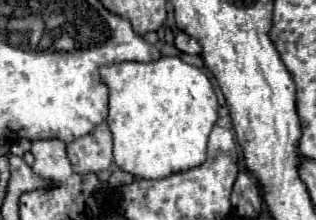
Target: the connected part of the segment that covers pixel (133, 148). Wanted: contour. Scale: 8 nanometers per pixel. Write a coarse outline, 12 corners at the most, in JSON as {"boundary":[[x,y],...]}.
{"boundary":[[180,57],[100,67],[114,161],[204,163],[218,99]]}

